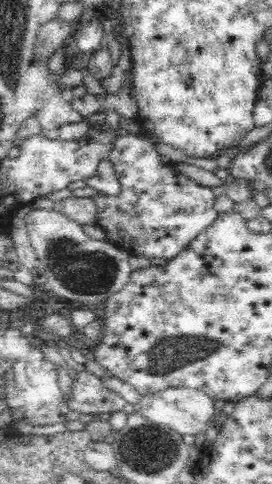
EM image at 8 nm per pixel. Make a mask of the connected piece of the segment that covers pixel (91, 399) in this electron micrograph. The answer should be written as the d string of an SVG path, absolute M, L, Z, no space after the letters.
M85 370L79 371L74 380L71 379L71 398L63 398L63 401L67 403L69 410L92 415L122 411L128 404L121 395L108 389L100 378Z

